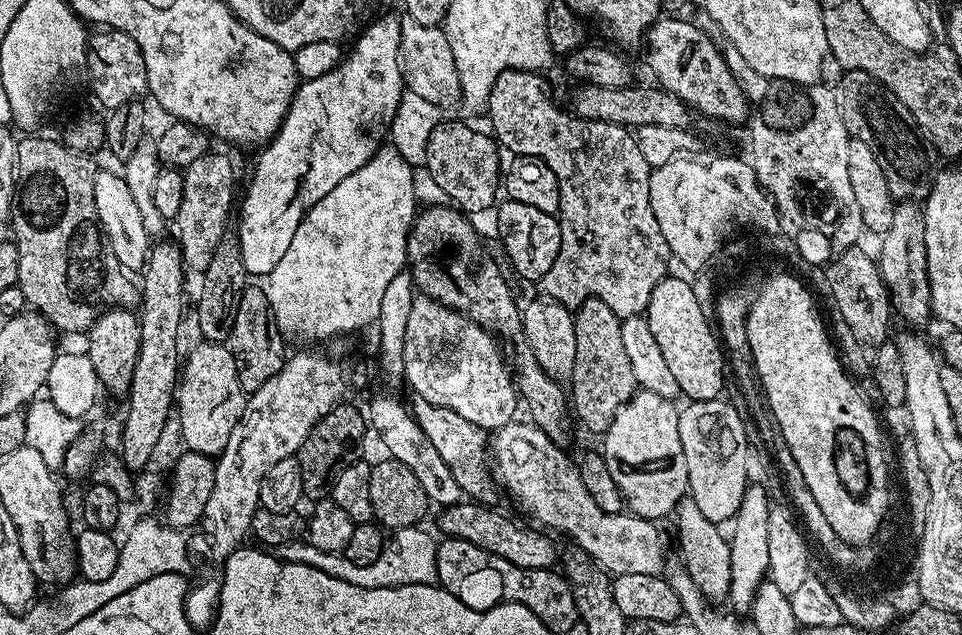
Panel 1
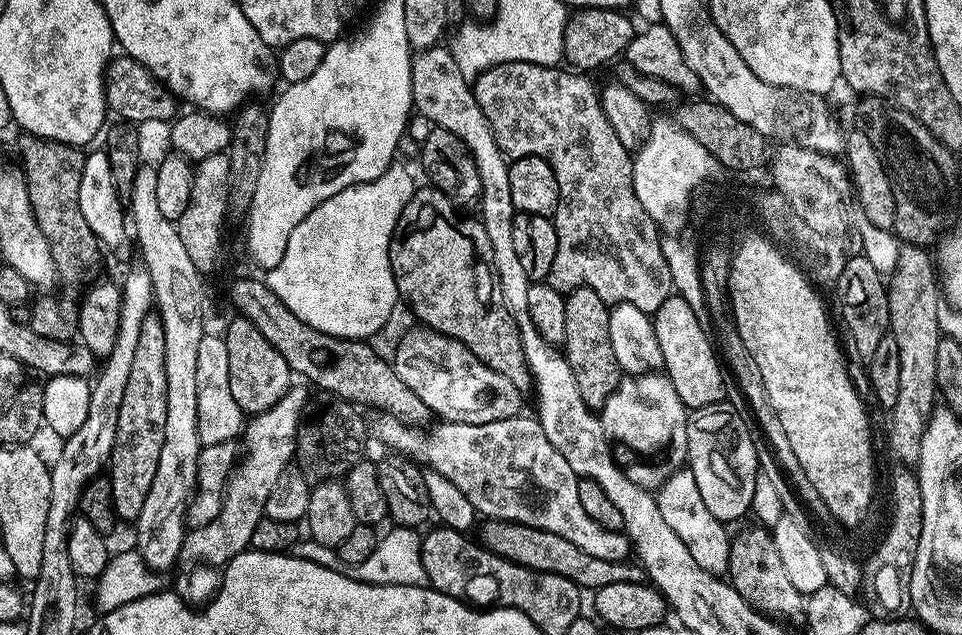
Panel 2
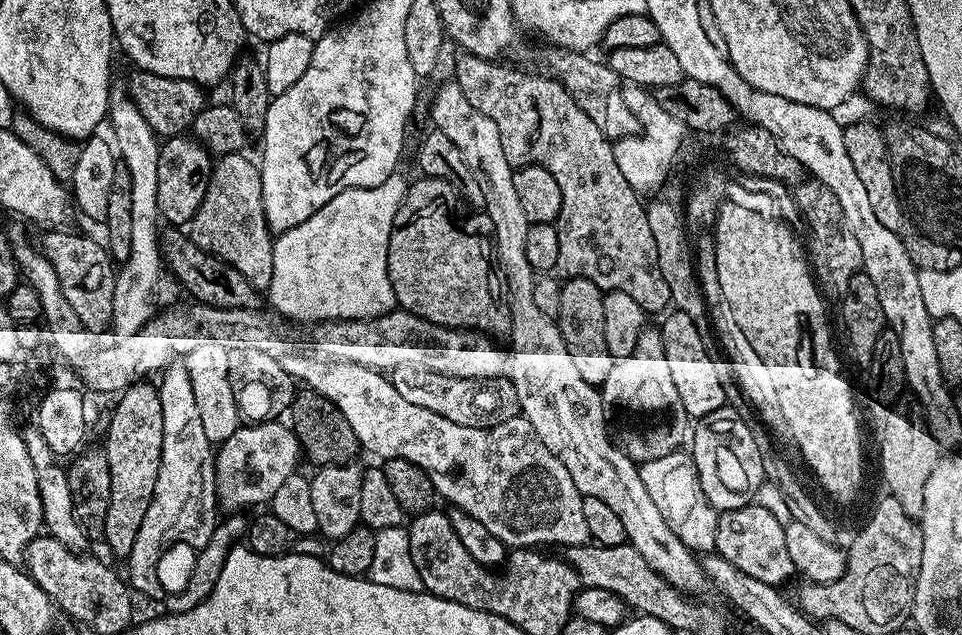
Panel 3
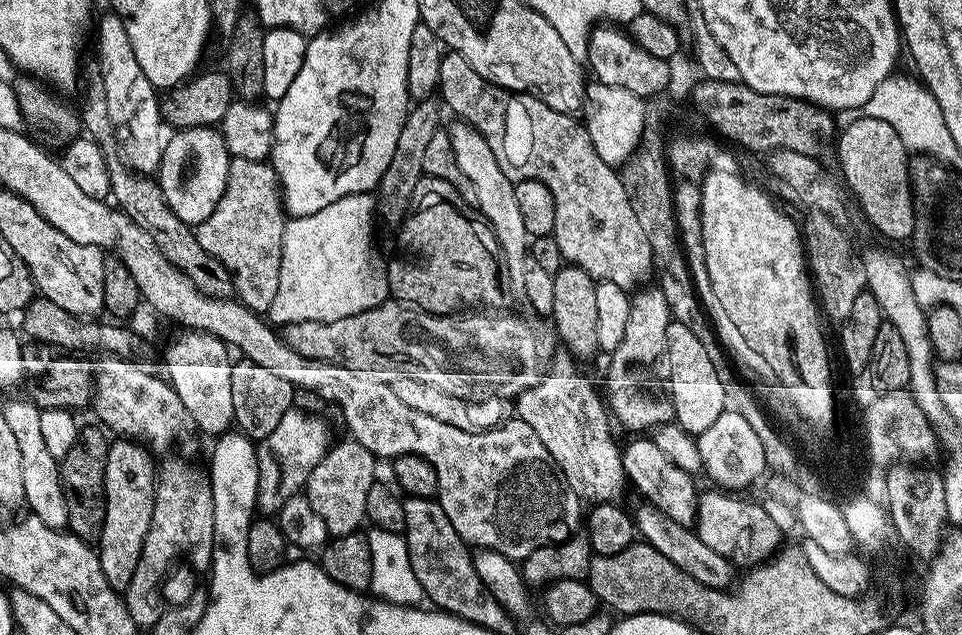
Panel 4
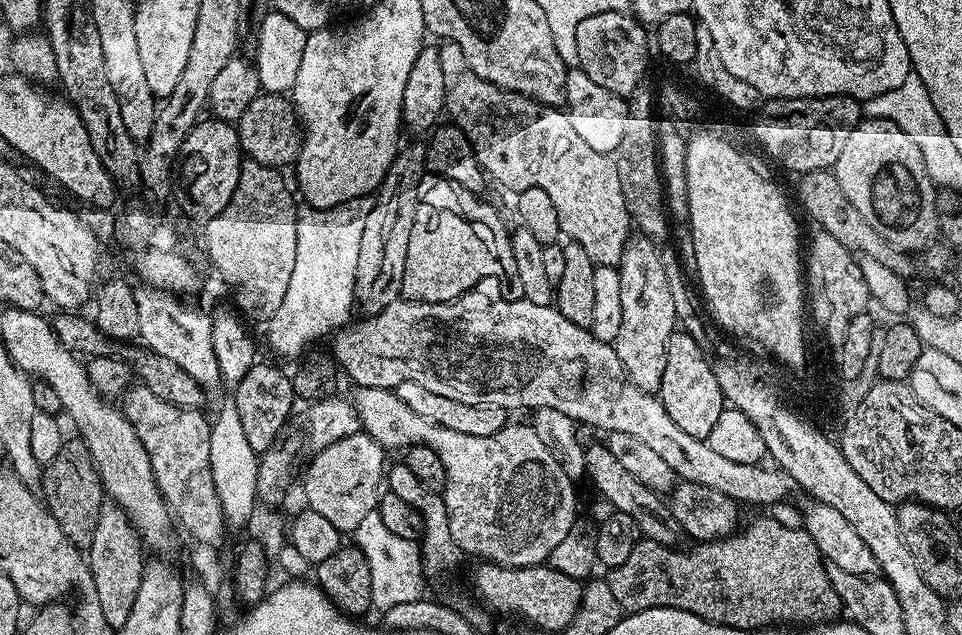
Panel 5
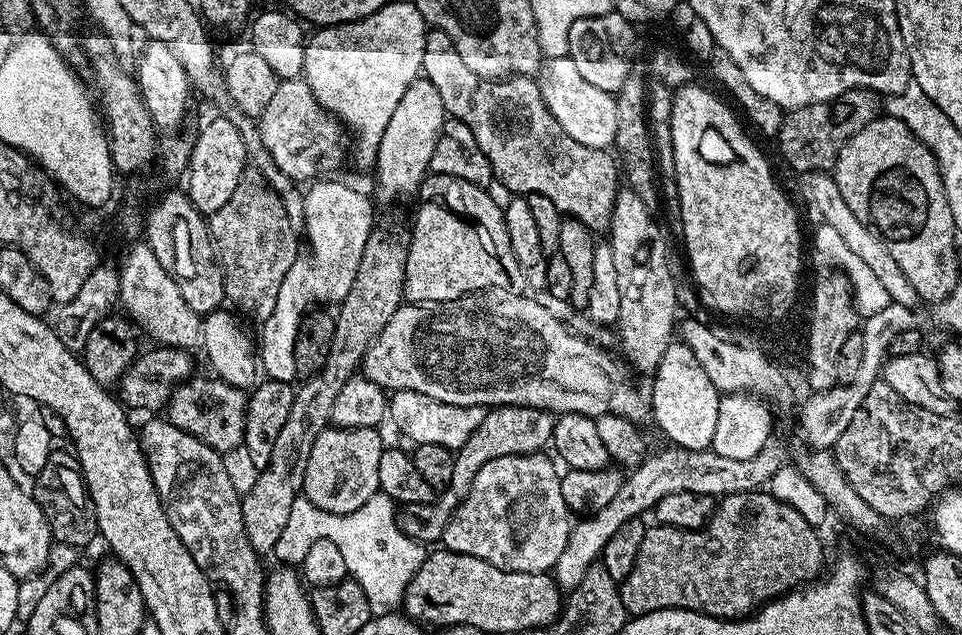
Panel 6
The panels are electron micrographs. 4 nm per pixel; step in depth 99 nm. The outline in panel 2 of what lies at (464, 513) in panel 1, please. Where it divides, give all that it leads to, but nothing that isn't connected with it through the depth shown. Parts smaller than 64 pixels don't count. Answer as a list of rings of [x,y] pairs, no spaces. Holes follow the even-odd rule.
[[[485,519],[479,525],[479,532],[479,543],[495,556],[501,556],[502,559],[509,560],[511,564],[527,568],[529,572],[562,574],[562,578],[570,578],[570,582],[574,582],[582,590],[588,590],[588,588],[595,590],[602,586],[610,586],[610,582],[638,584],[645,579],[644,569],[639,563],[628,560],[608,562],[606,558],[593,558],[592,555],[586,554],[586,550],[574,546],[574,542],[566,542],[562,534],[550,534],[550,530],[538,530],[534,526],[522,526],[505,520]]]

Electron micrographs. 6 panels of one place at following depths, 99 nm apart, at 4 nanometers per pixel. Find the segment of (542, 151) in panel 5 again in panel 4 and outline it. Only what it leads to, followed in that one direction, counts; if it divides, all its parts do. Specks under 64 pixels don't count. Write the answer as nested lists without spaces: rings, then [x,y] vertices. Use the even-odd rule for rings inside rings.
[[[451,50],[445,51],[442,58],[438,94],[447,111],[449,108],[456,118],[471,124],[486,138],[490,150],[494,150],[502,172],[512,183],[538,180],[550,187],[555,202],[552,233],[565,263],[578,265],[580,269],[586,270],[592,280],[612,282],[625,290],[635,289],[644,282],[640,280],[646,279],[649,272],[651,275],[655,263],[653,250],[630,205],[621,173],[599,157],[585,123],[579,123],[576,120],[578,118],[571,113],[551,110],[550,106],[546,106],[533,93],[512,92],[496,87],[486,78],[482,78],[482,74],[478,74],[478,70],[474,70],[474,66],[466,62],[466,58],[462,58],[462,54]]]

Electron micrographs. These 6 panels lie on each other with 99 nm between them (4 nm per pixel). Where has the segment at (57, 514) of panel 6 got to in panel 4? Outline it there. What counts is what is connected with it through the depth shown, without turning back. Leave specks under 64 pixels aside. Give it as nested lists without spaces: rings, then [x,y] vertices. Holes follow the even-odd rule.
[[[81,427],[74,438],[74,446],[59,457],[60,481],[66,494],[66,510],[68,511],[67,531],[76,535],[89,545],[95,545],[102,534],[102,526],[106,518],[106,458],[108,457],[109,437],[105,429]]]

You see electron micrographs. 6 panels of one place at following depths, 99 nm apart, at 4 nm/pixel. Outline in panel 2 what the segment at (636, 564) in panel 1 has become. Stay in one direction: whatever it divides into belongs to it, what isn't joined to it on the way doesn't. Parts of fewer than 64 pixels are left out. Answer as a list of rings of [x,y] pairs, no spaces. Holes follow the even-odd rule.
[[[391,414],[381,416],[384,417],[376,428],[374,424],[375,435],[376,432],[380,435],[381,442],[450,478],[450,482],[470,498],[481,517],[562,534],[566,542],[574,542],[574,546],[586,550],[593,558],[606,558],[608,562],[629,559],[633,551],[631,540],[623,531],[598,526],[598,522],[586,514],[578,498],[581,477],[576,476],[574,470],[570,470],[570,462],[550,446],[550,438],[546,438],[535,415],[519,414],[484,425],[440,422],[437,428],[427,430],[406,424]]]

